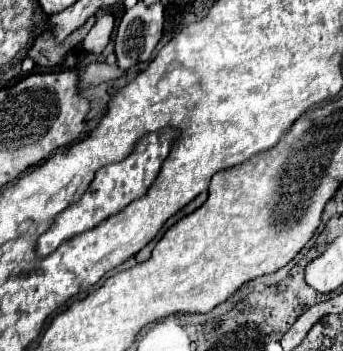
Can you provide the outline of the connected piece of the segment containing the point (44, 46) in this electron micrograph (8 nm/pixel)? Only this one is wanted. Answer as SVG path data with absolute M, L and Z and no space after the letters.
M95 16L89 18L83 26L79 26L73 34L69 34L63 42L57 42L55 40L55 34L53 32L43 32L35 42L33 42L33 48L29 50L29 56L35 60L35 64L39 66L55 66L59 64L65 54L75 48L83 38L85 34L91 30L91 26L95 24Z

